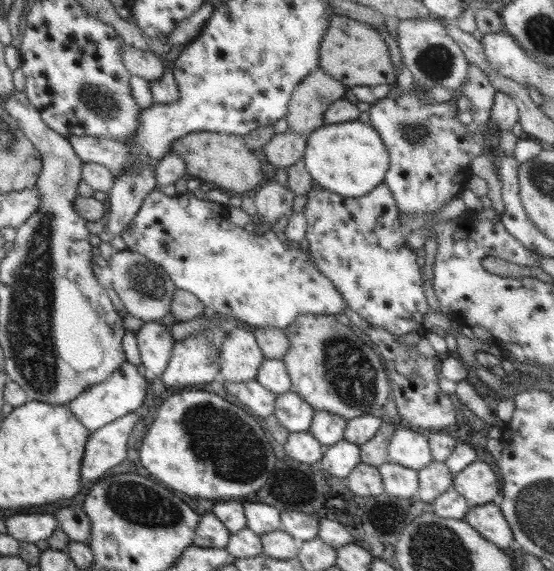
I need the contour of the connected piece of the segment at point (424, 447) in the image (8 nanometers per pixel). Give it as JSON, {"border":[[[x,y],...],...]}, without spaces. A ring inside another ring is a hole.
{"border":[[[409,427],[395,429],[388,445],[388,456],[391,462],[417,471],[434,460],[429,440]]]}

